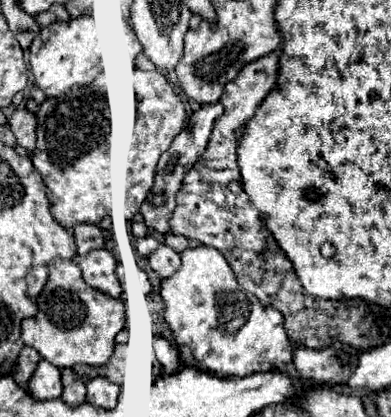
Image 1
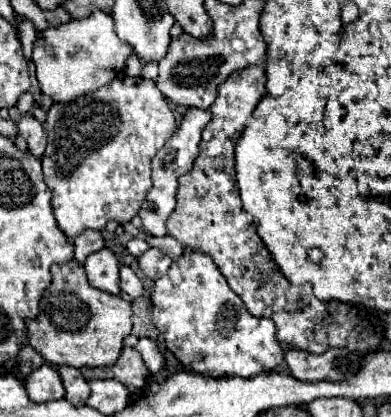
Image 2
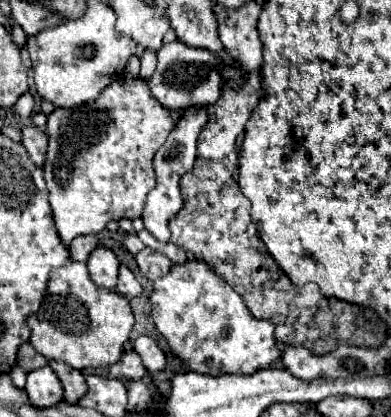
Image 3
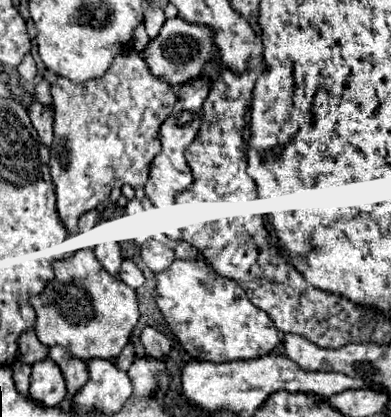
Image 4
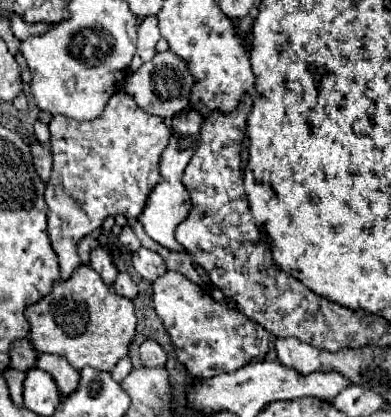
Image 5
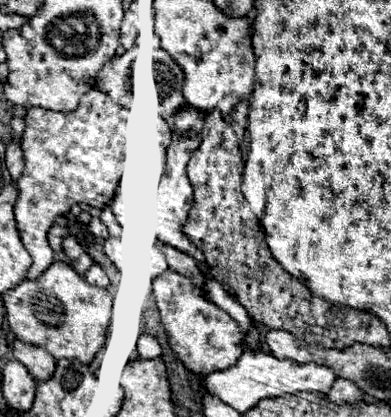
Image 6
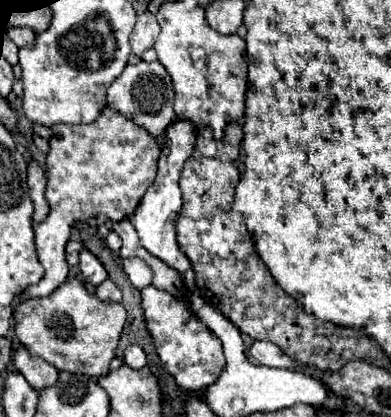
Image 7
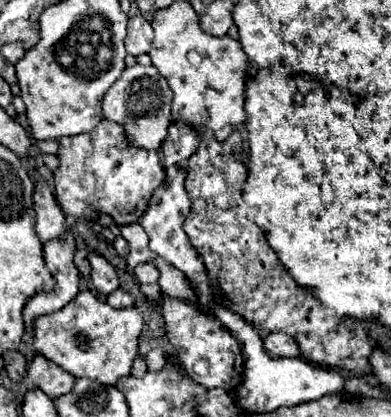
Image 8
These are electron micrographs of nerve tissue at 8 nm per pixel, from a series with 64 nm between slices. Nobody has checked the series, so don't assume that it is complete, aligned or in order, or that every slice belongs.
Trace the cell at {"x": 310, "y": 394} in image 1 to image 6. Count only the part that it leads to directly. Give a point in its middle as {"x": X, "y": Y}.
{"x": 344, "y": 393}

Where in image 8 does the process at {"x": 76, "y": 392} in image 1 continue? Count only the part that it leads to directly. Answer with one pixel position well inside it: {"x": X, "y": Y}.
{"x": 55, "y": 382}

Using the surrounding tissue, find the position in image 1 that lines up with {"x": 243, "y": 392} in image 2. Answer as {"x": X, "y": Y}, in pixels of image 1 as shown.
{"x": 248, "y": 388}

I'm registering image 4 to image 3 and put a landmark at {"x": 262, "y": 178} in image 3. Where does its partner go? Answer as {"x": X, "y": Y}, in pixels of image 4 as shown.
{"x": 267, "y": 158}

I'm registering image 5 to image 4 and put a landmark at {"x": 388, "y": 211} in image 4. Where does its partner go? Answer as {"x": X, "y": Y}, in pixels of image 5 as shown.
{"x": 380, "y": 214}

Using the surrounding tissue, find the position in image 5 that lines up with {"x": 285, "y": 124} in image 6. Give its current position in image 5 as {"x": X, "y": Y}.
{"x": 290, "y": 128}

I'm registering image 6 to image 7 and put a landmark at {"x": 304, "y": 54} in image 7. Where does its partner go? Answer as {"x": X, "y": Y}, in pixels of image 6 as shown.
{"x": 308, "y": 39}

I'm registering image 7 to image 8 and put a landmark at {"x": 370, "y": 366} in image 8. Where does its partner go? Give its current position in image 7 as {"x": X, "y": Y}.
{"x": 350, "y": 379}

